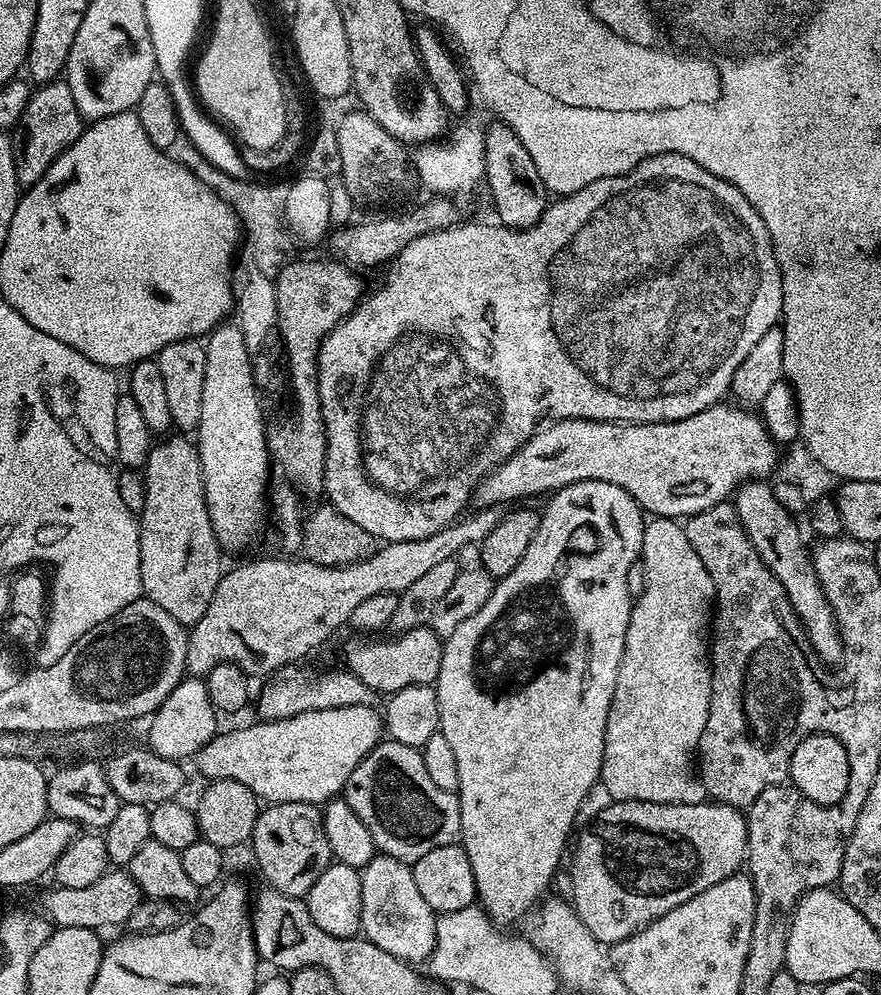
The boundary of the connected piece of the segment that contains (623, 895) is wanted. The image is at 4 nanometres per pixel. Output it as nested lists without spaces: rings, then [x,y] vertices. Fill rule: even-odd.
[[[617,800],[591,824],[583,829],[580,841],[576,844],[576,853],[572,856],[572,896],[570,903],[576,909],[578,918],[598,938],[601,944],[611,946],[619,940],[630,938],[650,922],[662,918],[662,914],[670,914],[674,906],[682,906],[682,902],[690,902],[694,894],[702,894],[702,890],[710,890],[718,882],[737,875],[741,871],[748,855],[748,822],[745,813],[739,808],[731,808],[725,804],[705,802],[703,804],[659,804],[658,802],[642,802],[641,800]]]

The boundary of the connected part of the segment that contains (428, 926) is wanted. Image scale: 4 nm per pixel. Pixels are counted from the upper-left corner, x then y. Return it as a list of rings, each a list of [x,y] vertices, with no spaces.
[[[378,854],[360,872],[362,886],[362,918],[360,932],[363,939],[374,942],[386,954],[405,962],[427,961],[436,941],[437,913],[422,898],[414,883],[414,874],[405,861]]]

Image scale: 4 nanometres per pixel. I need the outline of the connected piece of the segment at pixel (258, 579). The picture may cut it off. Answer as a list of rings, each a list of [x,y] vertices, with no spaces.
[[[484,506],[473,516],[462,518],[455,524],[421,540],[407,540],[397,544],[388,542],[377,547],[372,555],[357,564],[347,564],[341,568],[318,566],[303,558],[297,560],[254,560],[250,564],[240,564],[223,573],[214,590],[214,598],[210,598],[210,606],[206,606],[206,614],[191,625],[188,632],[188,666],[187,671],[193,677],[203,678],[216,664],[237,664],[249,677],[267,677],[280,668],[295,665],[303,656],[320,648],[344,623],[355,617],[358,606],[366,602],[366,598],[374,598],[374,594],[397,594],[404,592],[422,574],[427,574],[438,562],[453,559],[467,544],[479,545],[494,526],[502,519],[495,507]]]

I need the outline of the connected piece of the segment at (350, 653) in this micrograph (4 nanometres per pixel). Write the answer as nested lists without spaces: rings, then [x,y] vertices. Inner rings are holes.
[[[431,627],[411,628],[408,632],[393,635],[393,640],[360,636],[354,637],[345,646],[344,660],[348,663],[345,665],[347,671],[366,682],[366,686],[375,689],[378,694],[391,694],[406,686],[435,685],[438,670],[442,666],[444,640],[437,632],[433,632]]]

